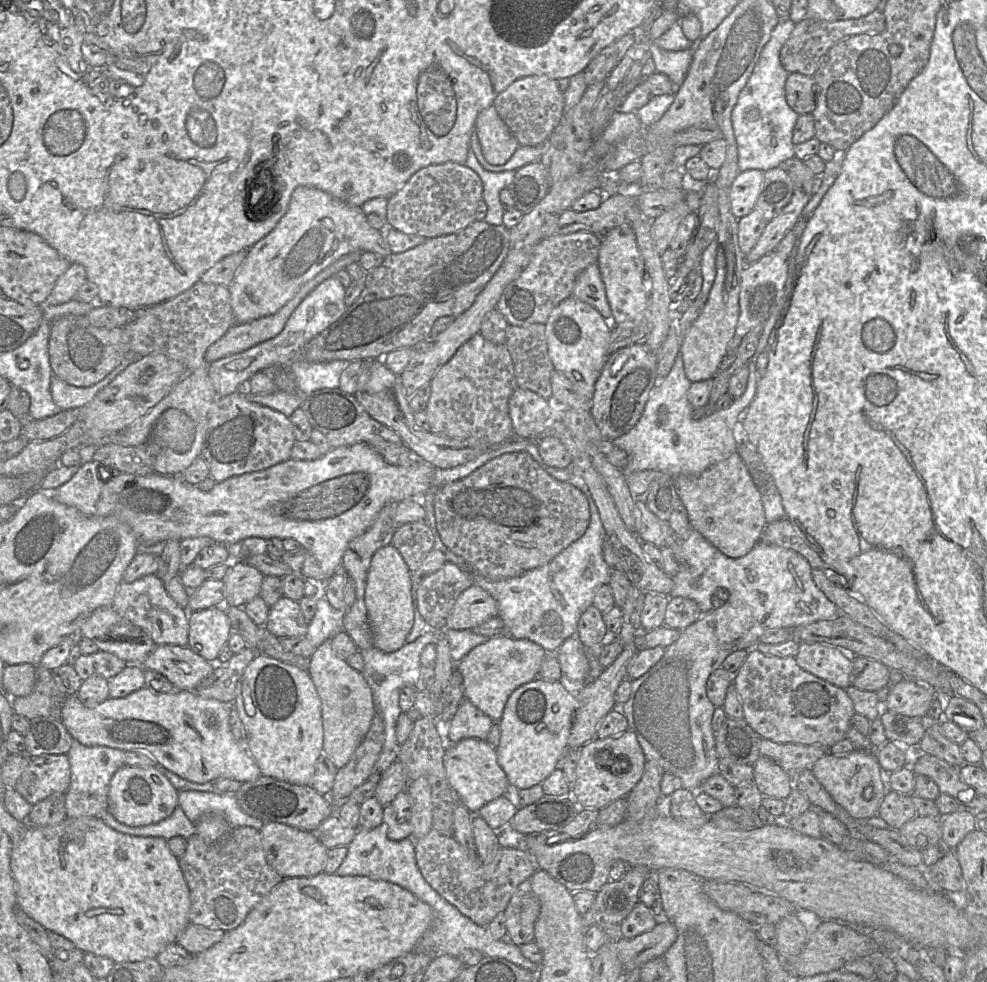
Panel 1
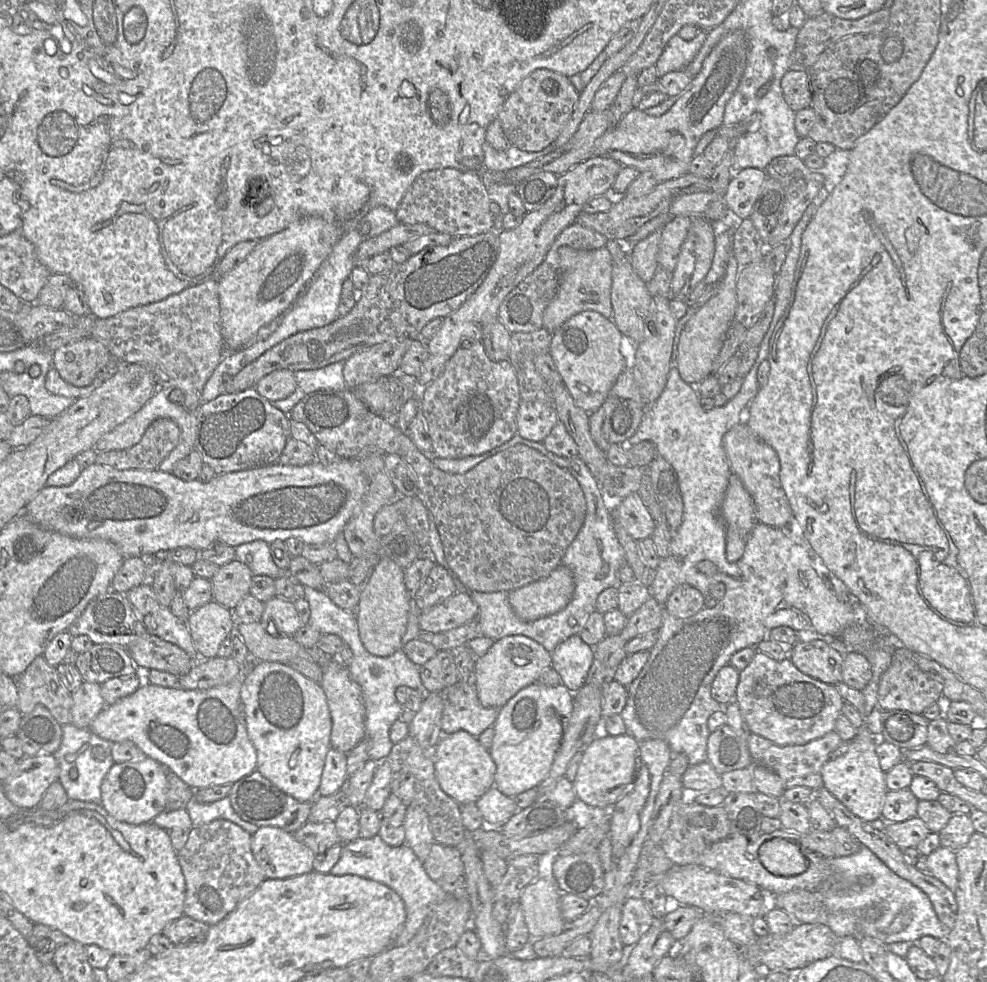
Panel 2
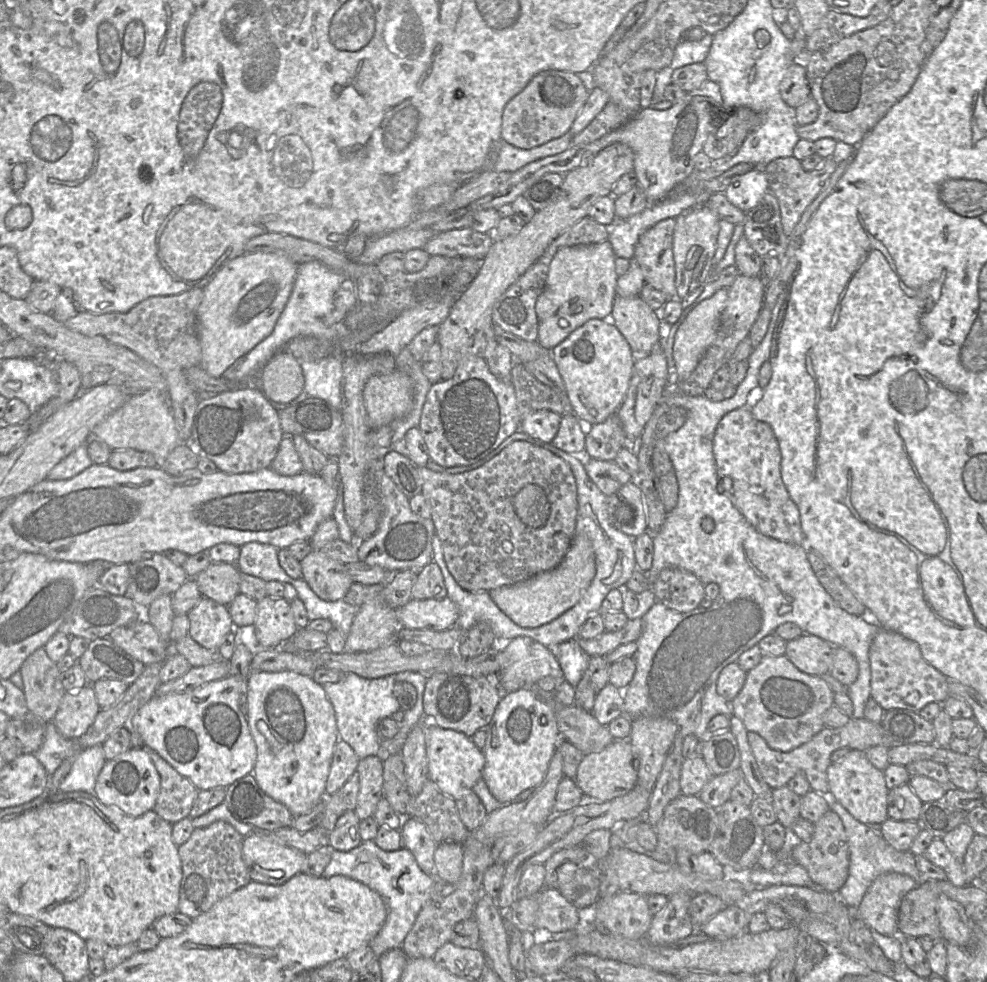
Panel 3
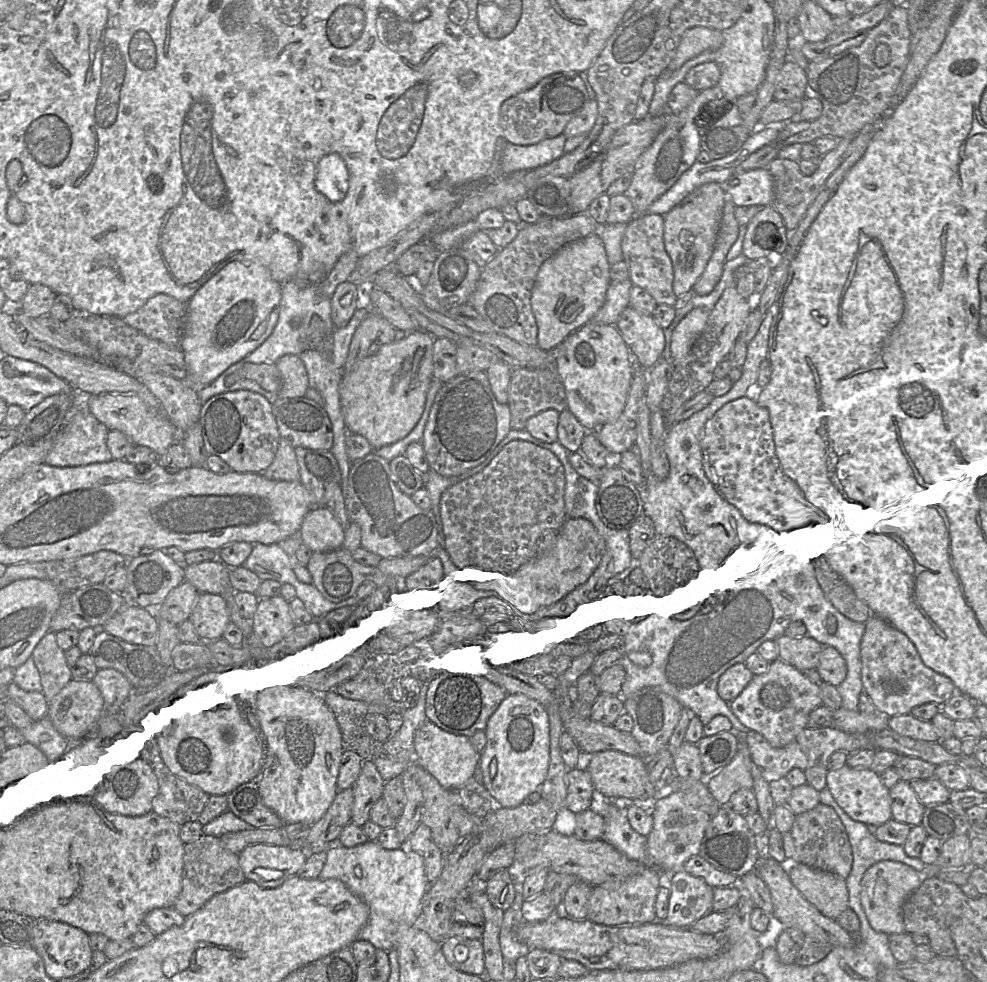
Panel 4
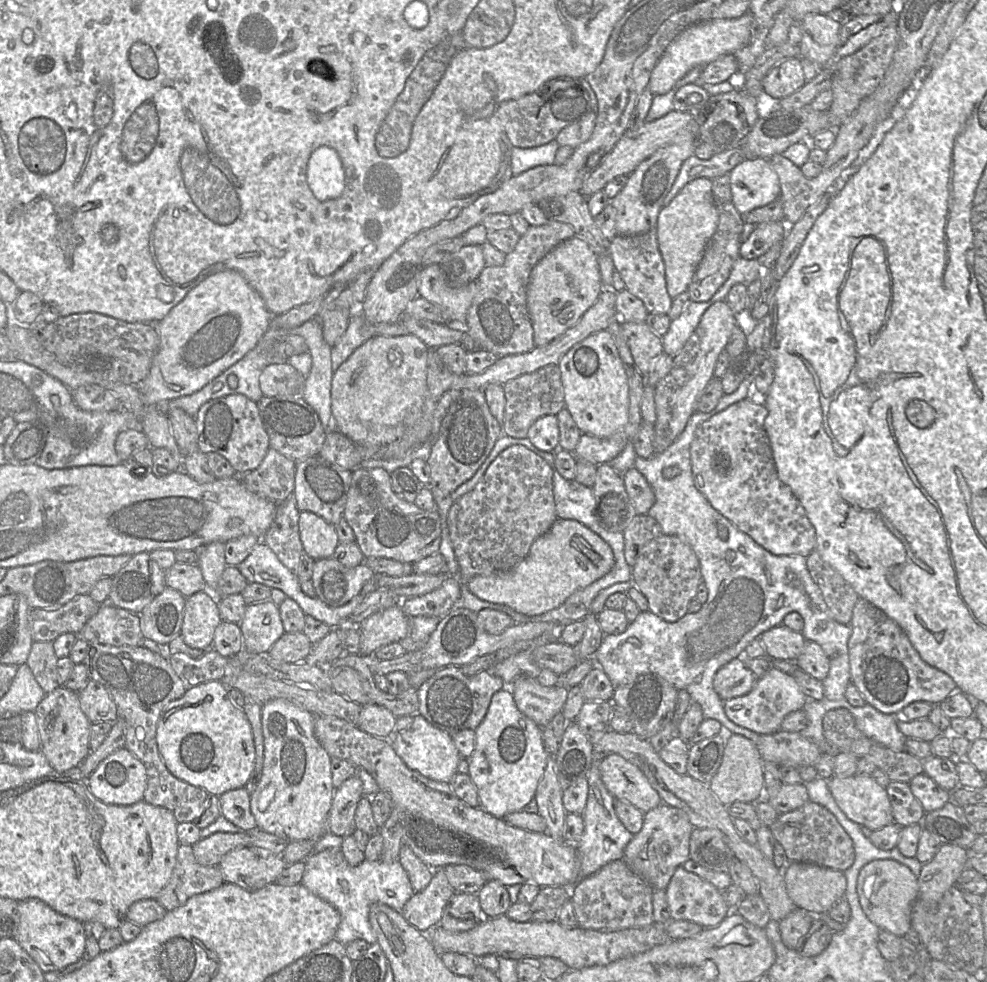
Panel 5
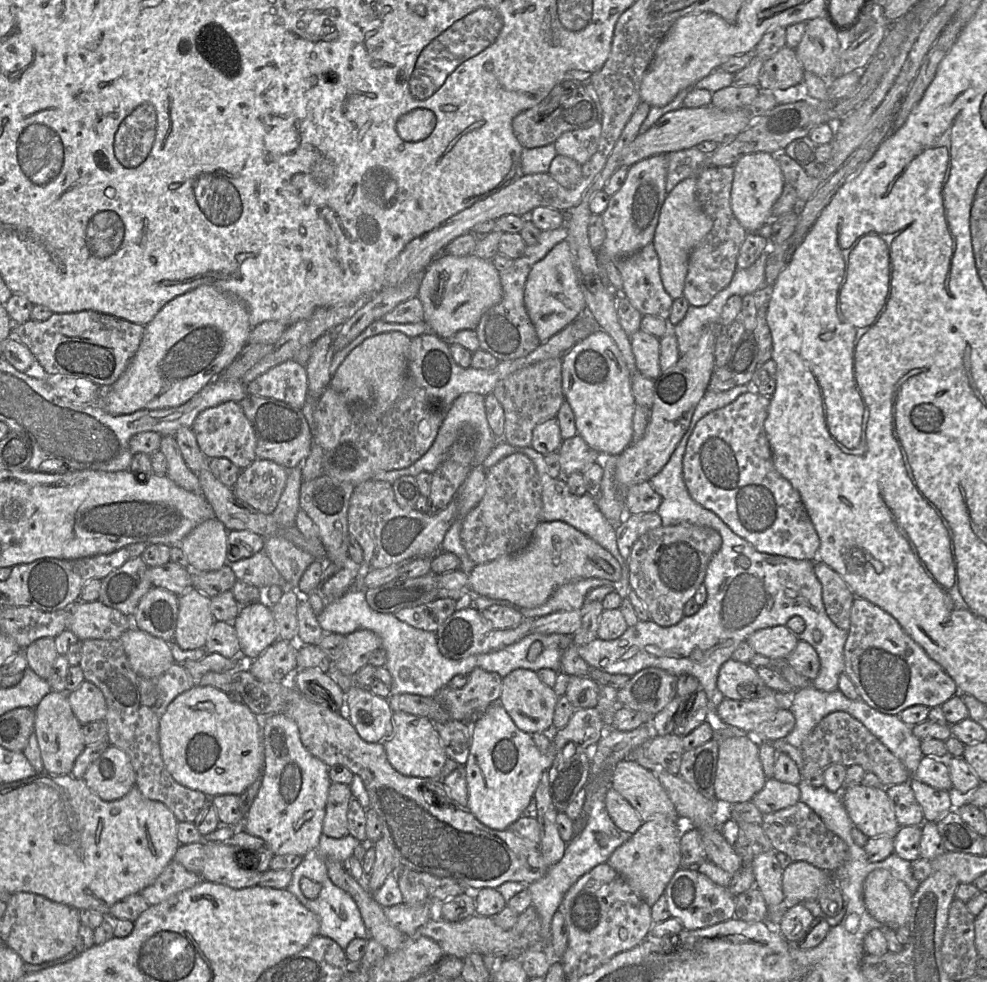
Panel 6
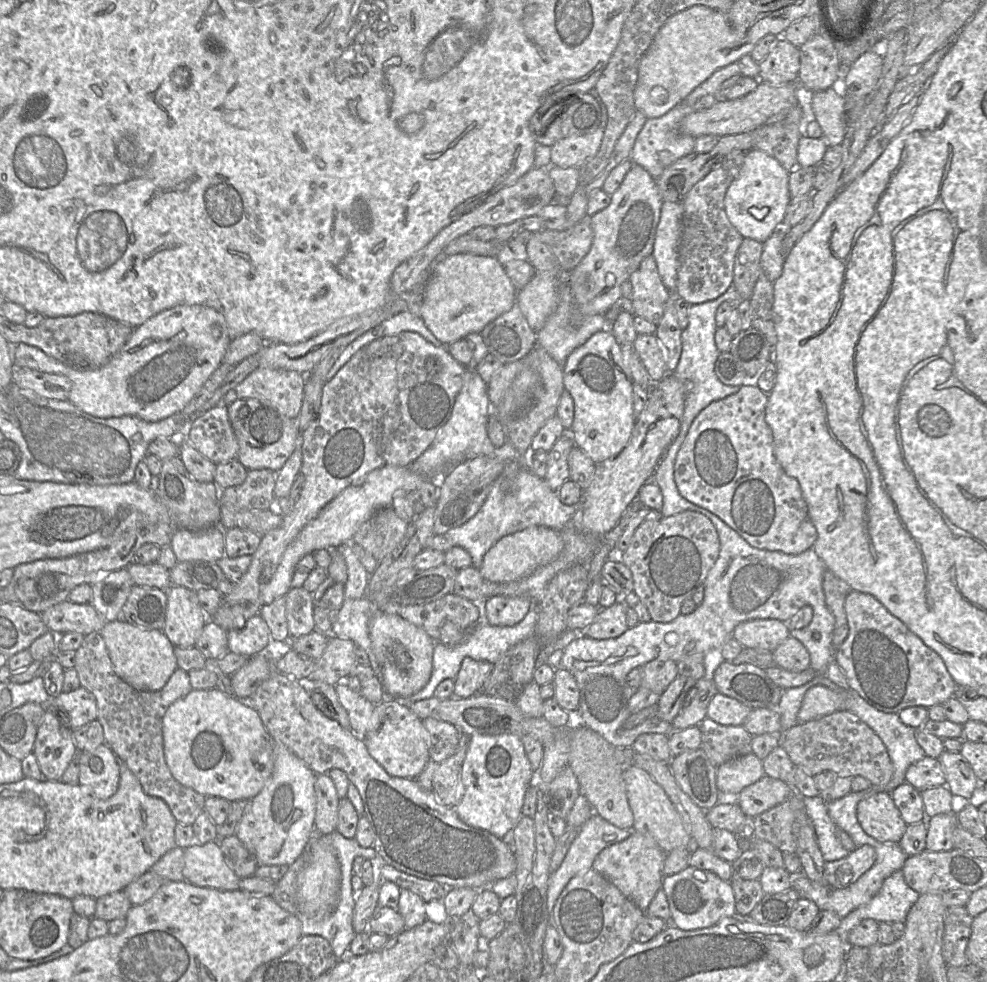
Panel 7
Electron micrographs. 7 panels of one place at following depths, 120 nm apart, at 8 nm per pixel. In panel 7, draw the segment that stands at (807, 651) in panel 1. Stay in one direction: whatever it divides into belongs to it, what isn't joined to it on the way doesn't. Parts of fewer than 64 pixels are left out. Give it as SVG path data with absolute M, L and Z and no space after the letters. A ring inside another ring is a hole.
M755 619L739 623L732 632L743 648L772 652L790 636L787 621Z

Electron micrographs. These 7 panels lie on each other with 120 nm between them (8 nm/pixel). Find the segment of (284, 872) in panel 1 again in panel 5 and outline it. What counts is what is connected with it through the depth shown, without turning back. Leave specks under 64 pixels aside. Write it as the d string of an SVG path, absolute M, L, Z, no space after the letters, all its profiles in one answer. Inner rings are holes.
M252 846L228 852L223 856L218 866L226 883L233 883L246 890L255 891L274 883L288 865L281 854L275 855L267 849Z

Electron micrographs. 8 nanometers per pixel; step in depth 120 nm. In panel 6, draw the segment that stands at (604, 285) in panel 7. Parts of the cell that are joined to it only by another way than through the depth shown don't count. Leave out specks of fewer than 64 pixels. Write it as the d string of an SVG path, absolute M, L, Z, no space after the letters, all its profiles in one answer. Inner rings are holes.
M658 154L643 159L628 168L622 187L610 197L606 210L601 214L606 230L605 240L597 251L600 275L610 288L604 266L609 261L631 255L653 242L660 211L666 199L667 157Z

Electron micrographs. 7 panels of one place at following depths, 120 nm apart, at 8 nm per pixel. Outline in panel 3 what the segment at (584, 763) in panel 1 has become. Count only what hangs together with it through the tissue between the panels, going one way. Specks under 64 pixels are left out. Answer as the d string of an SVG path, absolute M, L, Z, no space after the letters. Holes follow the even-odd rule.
M614 740L602 751L584 755L574 778L587 800L597 802L626 795L635 787L637 779L638 761L629 740Z

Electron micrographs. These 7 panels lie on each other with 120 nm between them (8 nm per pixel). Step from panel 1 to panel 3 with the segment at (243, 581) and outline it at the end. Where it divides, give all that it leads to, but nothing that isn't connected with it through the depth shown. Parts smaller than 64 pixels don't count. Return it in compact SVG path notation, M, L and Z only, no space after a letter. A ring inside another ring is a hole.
M212 562L204 571L193 577L202 597L229 606L240 593L241 572L236 564Z

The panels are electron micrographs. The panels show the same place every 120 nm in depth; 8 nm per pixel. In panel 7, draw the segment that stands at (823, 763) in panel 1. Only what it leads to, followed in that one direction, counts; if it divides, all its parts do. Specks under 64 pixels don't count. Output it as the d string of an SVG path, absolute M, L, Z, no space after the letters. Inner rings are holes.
M877 792L859 801L856 815L863 831L878 842L897 844L905 833L907 824L888 792Z

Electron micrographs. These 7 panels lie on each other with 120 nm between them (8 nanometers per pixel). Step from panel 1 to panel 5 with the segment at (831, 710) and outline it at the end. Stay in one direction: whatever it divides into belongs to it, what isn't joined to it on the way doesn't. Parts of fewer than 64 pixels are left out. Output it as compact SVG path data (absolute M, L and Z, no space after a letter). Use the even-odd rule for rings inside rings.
M771 666L764 676L757 679L748 694L725 700L724 711L733 723L741 727L760 735L773 734L780 730L784 717L802 709L807 699L792 675Z

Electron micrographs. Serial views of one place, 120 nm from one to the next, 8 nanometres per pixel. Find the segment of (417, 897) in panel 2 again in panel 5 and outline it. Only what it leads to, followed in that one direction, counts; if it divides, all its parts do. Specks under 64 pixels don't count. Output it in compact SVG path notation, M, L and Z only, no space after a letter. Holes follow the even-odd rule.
M325 832L316 842L314 849L307 855L301 884L311 893L331 904L340 914L340 923L335 933L335 939L347 946L356 939L363 939L369 945L377 943L377 936L369 922L369 909L374 903L385 904L401 913L406 902L415 894L408 874L399 860L386 863L381 860L364 860L357 866L351 866L341 850L343 837Z

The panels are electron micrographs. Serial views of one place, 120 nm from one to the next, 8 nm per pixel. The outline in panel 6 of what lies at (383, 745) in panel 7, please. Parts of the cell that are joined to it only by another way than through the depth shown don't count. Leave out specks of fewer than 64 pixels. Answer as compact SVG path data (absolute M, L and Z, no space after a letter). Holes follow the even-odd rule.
M393 712L393 731L383 742L390 765L400 774L419 778L438 778L448 757L434 724L425 716Z

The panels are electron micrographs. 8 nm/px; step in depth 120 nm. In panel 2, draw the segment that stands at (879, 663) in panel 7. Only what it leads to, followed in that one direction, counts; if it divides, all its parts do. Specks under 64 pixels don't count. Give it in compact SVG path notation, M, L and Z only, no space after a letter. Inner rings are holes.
M893 646L891 662L879 681L878 708L882 711L903 710L922 714L931 704L940 701L942 701L940 683L923 672L912 659L896 653L896 646Z

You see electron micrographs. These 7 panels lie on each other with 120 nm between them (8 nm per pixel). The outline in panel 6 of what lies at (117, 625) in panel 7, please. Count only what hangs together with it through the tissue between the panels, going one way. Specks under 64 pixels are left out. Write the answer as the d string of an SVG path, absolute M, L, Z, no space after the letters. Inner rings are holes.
M136 627L126 630L119 638L132 669L146 678L162 675L175 662L170 642Z

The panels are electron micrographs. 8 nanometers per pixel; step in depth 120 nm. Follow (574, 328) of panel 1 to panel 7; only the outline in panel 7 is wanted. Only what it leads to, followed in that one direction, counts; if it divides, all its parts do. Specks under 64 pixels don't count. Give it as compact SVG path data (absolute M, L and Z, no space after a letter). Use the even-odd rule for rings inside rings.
M607 328L575 349L564 365L564 388L574 401L574 420L566 433L596 464L616 457L626 447L637 418L633 410L633 381L624 364L624 349L631 348L623 348Z

